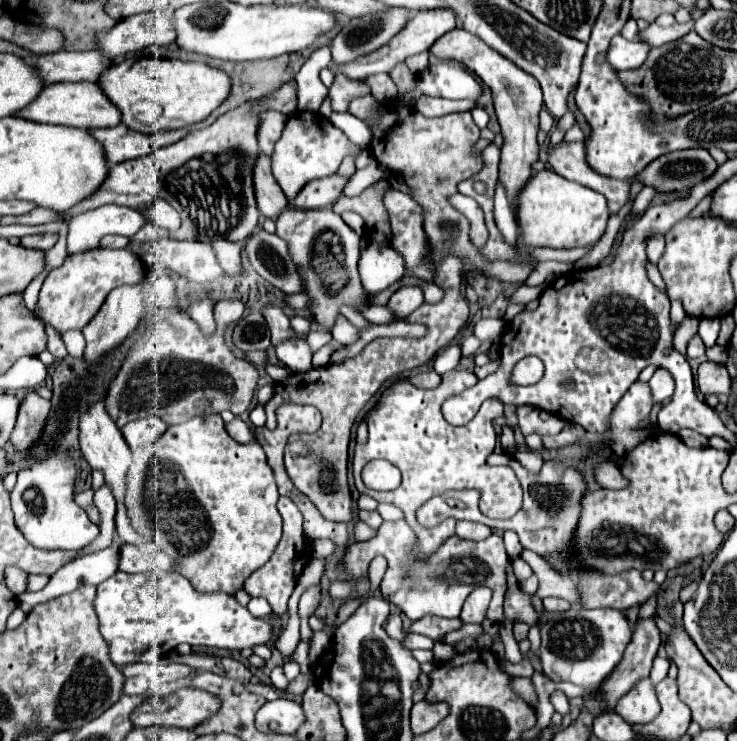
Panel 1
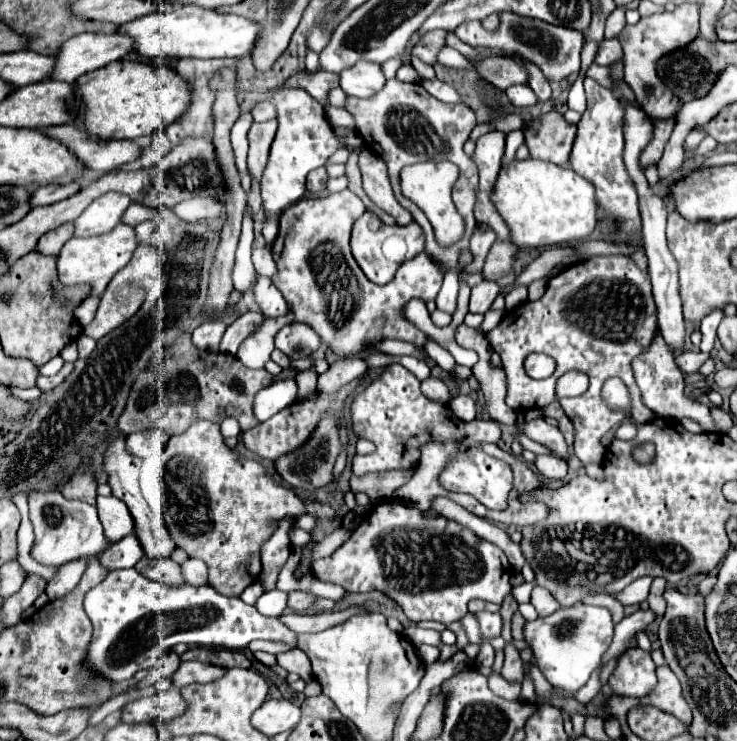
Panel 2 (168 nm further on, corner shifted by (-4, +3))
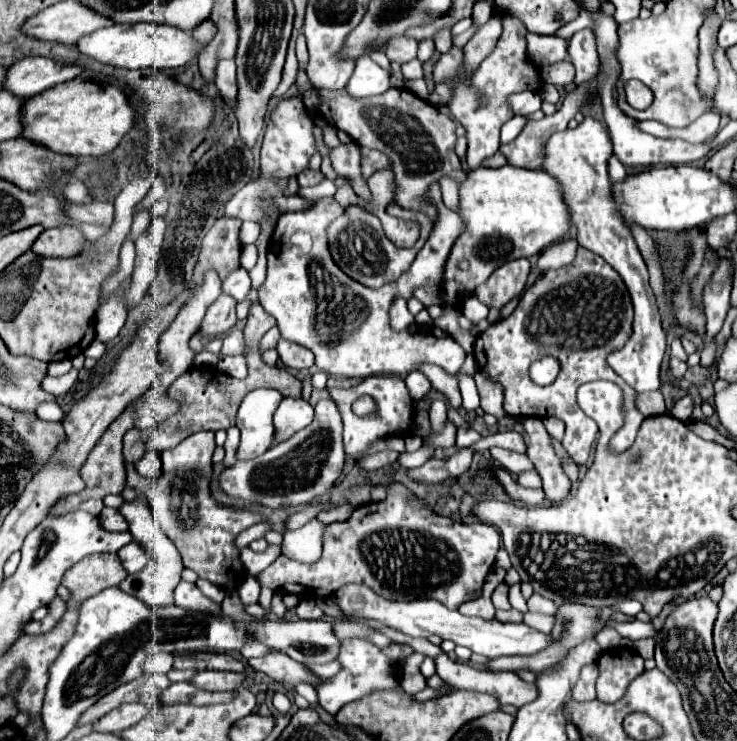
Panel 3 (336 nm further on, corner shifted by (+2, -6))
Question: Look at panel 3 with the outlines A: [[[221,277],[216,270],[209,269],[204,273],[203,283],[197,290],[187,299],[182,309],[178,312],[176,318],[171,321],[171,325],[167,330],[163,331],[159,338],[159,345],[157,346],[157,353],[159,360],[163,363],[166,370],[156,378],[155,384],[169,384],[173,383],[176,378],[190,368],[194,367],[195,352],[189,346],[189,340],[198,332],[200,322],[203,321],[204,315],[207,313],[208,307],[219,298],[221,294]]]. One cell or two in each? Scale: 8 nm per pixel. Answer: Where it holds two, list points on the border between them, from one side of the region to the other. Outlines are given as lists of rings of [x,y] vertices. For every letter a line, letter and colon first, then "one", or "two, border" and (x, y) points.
A: one

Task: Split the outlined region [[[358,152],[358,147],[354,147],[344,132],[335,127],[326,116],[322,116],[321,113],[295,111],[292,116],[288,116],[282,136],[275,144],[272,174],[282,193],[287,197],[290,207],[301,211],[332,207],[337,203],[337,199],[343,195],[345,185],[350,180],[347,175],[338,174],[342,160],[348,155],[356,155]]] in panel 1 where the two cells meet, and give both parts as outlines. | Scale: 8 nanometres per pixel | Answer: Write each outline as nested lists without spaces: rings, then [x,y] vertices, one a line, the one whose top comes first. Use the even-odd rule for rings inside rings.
[[[295,111],[292,116],[288,116],[282,136],[275,144],[272,157],[272,174],[282,193],[290,201],[311,180],[324,179],[338,174],[342,160],[348,155],[356,155],[358,152],[358,147],[354,147],[344,132],[335,127],[326,116],[322,116],[321,113]]]
[[[340,174],[311,180],[305,184],[297,196],[288,201],[288,204],[301,211],[332,207],[337,203],[337,199],[343,195],[345,185],[348,184],[349,180],[350,177]]]

